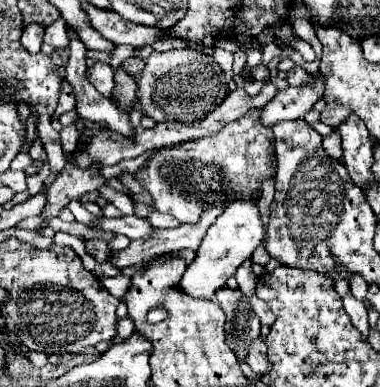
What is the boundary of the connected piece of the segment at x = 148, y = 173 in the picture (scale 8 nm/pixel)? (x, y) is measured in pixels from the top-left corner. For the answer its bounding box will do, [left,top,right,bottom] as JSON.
[136,109,274,223]

